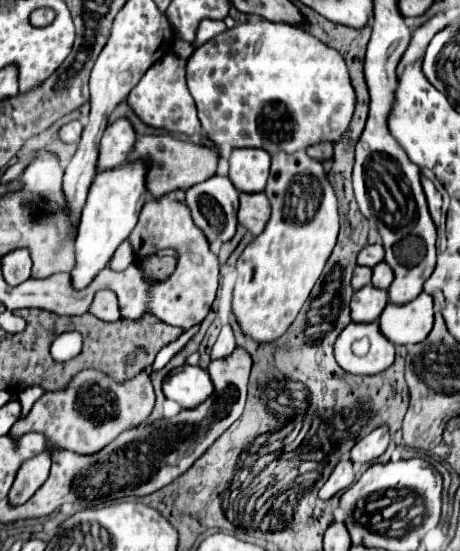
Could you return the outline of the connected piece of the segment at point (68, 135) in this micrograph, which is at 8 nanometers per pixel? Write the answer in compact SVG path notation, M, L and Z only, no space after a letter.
M71 121L71 123L67 123L67 125L61 127L59 137L61 137L61 141L65 141L65 143L77 143L79 137L81 137L81 131L83 131L81 123L79 123L79 121Z

